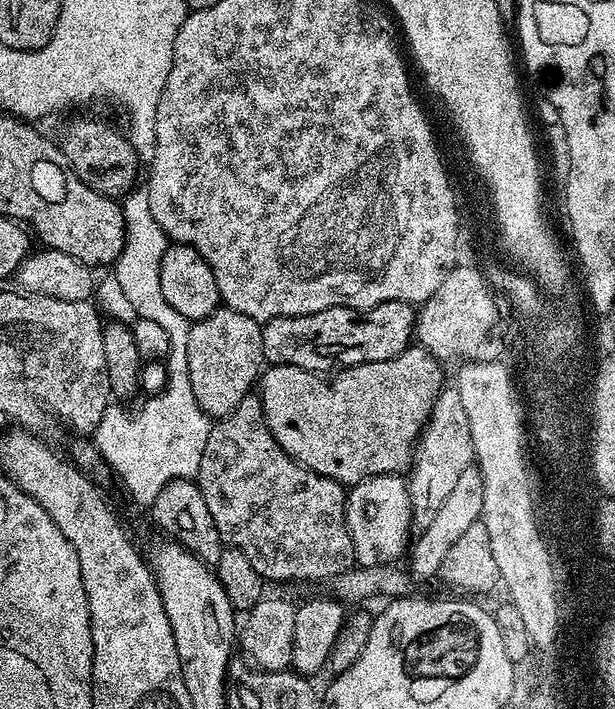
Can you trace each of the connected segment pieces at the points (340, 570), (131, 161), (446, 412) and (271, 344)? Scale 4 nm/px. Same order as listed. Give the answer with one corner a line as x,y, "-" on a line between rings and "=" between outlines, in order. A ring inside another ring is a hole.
249,394
230,415
217,419
206,438
202,462
195,481
200,485
202,498
207,496
250,496
252,516
250,538
240,542
240,551
250,560
254,570
265,581
270,580
328,580
341,576
356,564
352,535
346,530
346,488
336,480
311,472
294,459
274,438
264,417
264,405
259,395
=
76,120
72,128
64,132
64,141
58,147
72,173
90,190
103,196
124,198
137,187
136,179
141,179
141,153
132,145
131,139
120,132
115,132
108,124
100,120
-
136,184
136,185
135,185
=
455,386
445,387
432,408
432,416
422,433
410,475
406,480
413,509
425,514
436,512
442,502
450,498
450,490
454,490
462,470
473,467
474,457
470,423
466,418
466,410
462,410
459,390
=
395,300
355,314
350,308
327,308
305,316
279,316
262,327
264,358
269,365
293,364
317,374
328,374
353,364
382,362
409,347
417,315
413,305

